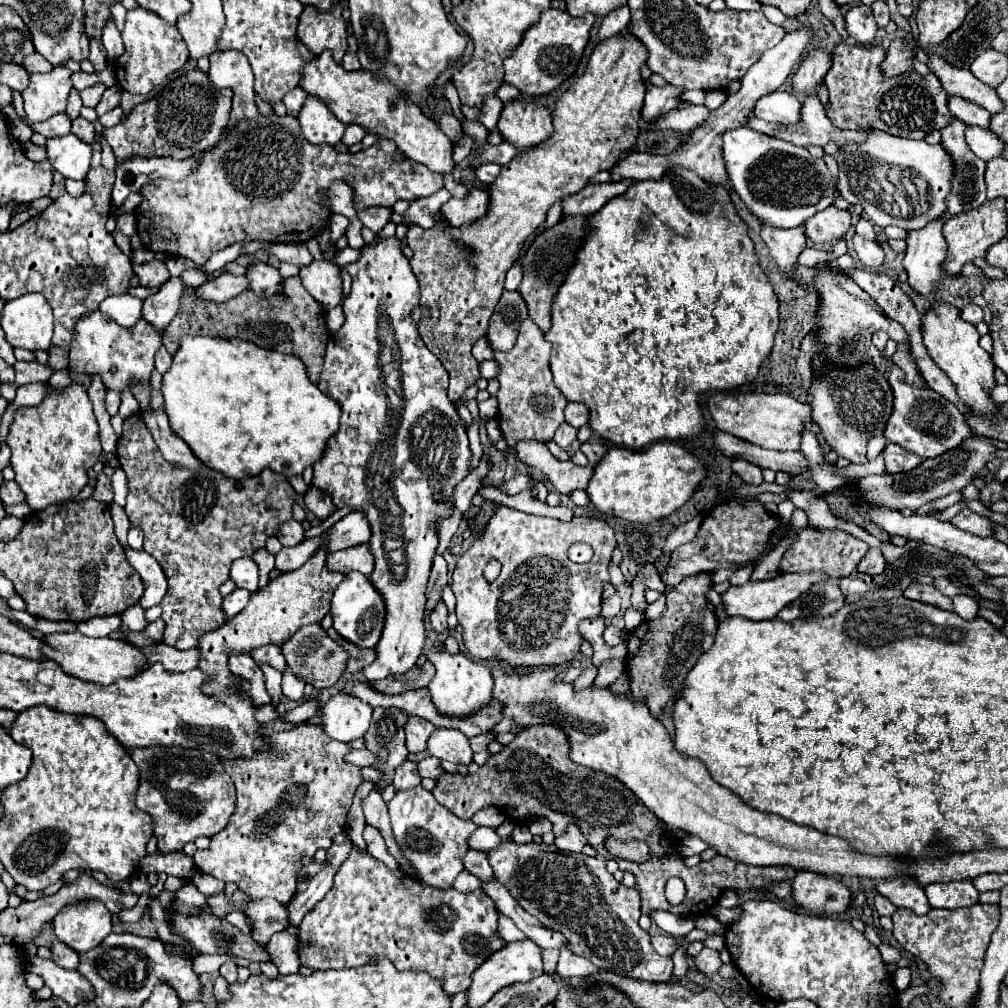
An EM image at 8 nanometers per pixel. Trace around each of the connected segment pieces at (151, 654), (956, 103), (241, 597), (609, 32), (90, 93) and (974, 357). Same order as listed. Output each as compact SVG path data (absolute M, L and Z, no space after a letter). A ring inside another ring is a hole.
M153 644L147 648L141 648L143 654L147 654L147 666L155 662L161 662L165 666L165 670L173 670L173 672L187 672L197 668L199 664L199 656L201 650L199 648L191 648L191 650L175 650L173 646L167 644Z
M949 98L949 110L953 116L957 116L959 120L963 120L969 126L979 126L979 128L989 128L991 124L991 112L987 112L985 108L967 102L963 98Z
M237 588L235 592L231 592L229 596L223 598L223 610L225 610L225 614L229 618L233 618L235 614L239 614L249 604L249 598L251 598L251 592L249 590Z
M621 6L617 10L611 10L611 14L605 16L601 28L599 28L599 40L605 40L607 36L613 36L617 32L621 32L623 28L627 28L631 22L631 10L629 6Z
M99 82L99 84L93 84L93 86L85 88L85 90L81 90L81 100L83 100L83 106L95 108L95 106L97 106L97 102L101 100L103 92L105 92L105 84L101 84L101 82Z
M939 304L931 308L921 318L921 326L923 326L923 342L927 346L929 356L951 378L951 382L957 388L957 396L967 406L967 410L973 416L991 416L995 410L999 410L999 404L993 402L991 398L991 392L997 386L995 364L991 354L987 354L979 346L979 334L975 326L971 326L969 322L963 322L957 308L949 304Z

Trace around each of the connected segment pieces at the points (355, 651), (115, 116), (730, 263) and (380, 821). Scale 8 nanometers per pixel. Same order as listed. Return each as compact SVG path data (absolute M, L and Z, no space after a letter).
M345 644L345 648L349 650L351 654L351 662L347 664L347 674L353 674L355 670L361 670L365 666L369 666L371 662L375 662L375 648L361 648L361 646L355 646L355 644Z
M115 108L115 110L99 116L101 126L117 126L117 124L121 124L121 120L123 120L123 110L121 108Z
M675 168L657 182L635 182L625 194L609 200L599 212L595 212L591 216L591 226L595 226L595 230L591 230L591 238L587 238L583 250L579 250L579 258L571 274L567 274L567 282L563 282L559 294L555 296L553 326L545 334L545 338L553 342L551 372L555 386L567 400L585 404L589 408L591 430L617 446L641 450L659 440L691 440L701 436L705 430L701 396L709 390L723 392L753 382L761 364L771 356L775 332L779 328L779 302L767 276L759 268L754 244L748 235L745 222L737 216L733 202L721 186L711 186L709 182L703 182L697 174Z
M373 788L373 790L371 790L371 792L361 800L361 806L363 806L363 812L365 812L367 822L381 830L381 834L383 834L383 838L385 838L385 842L387 842L387 848L389 848L389 852L397 858L399 866L401 866L403 870L409 870L407 862L399 856L399 848L395 846L395 840L391 838L391 830L389 830L389 816L387 816L387 804L383 802L383 798L381 798L379 790L375 790L375 788Z

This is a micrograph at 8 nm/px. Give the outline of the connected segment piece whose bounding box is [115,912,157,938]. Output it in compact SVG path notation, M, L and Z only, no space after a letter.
M145 912L145 918L137 924L127 924L127 922L121 922L121 924L115 924L115 932L131 932L131 934L137 934L137 936L157 936L155 928L151 926L149 922L149 916Z

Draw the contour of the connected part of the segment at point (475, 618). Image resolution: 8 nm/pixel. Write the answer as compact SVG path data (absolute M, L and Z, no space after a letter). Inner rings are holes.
M501 506L487 524L483 536L459 556L451 576L451 590L457 596L457 618L463 628L467 656L473 660L505 660L513 668L561 666L573 662L581 654L581 644L585 642L583 634L579 632L579 622L601 616L603 586L611 582L609 562L615 546L617 540L613 528L605 520L575 516L573 520L563 522ZM575 542L593 546L595 556L585 564L569 560L567 552ZM489 560L499 560L503 564L495 582L487 582L483 576L483 568Z

